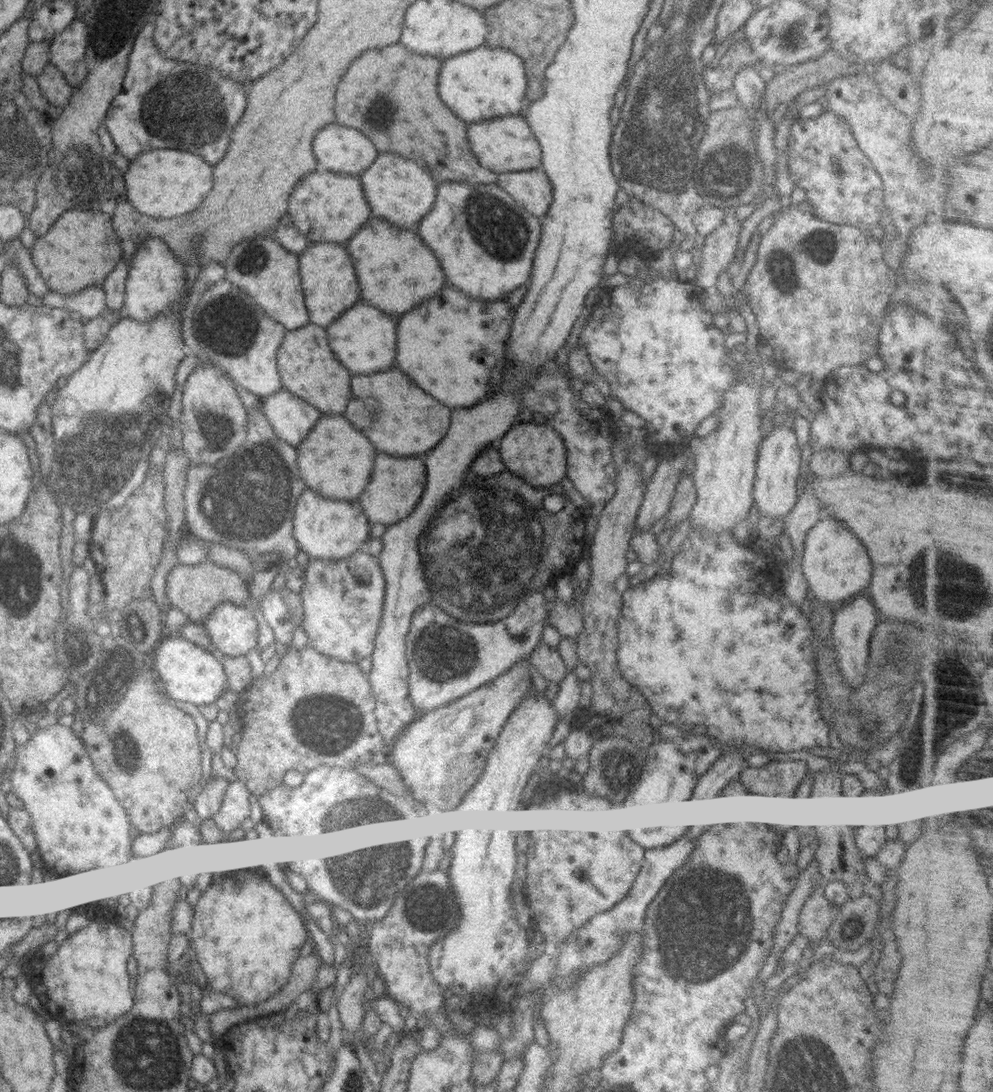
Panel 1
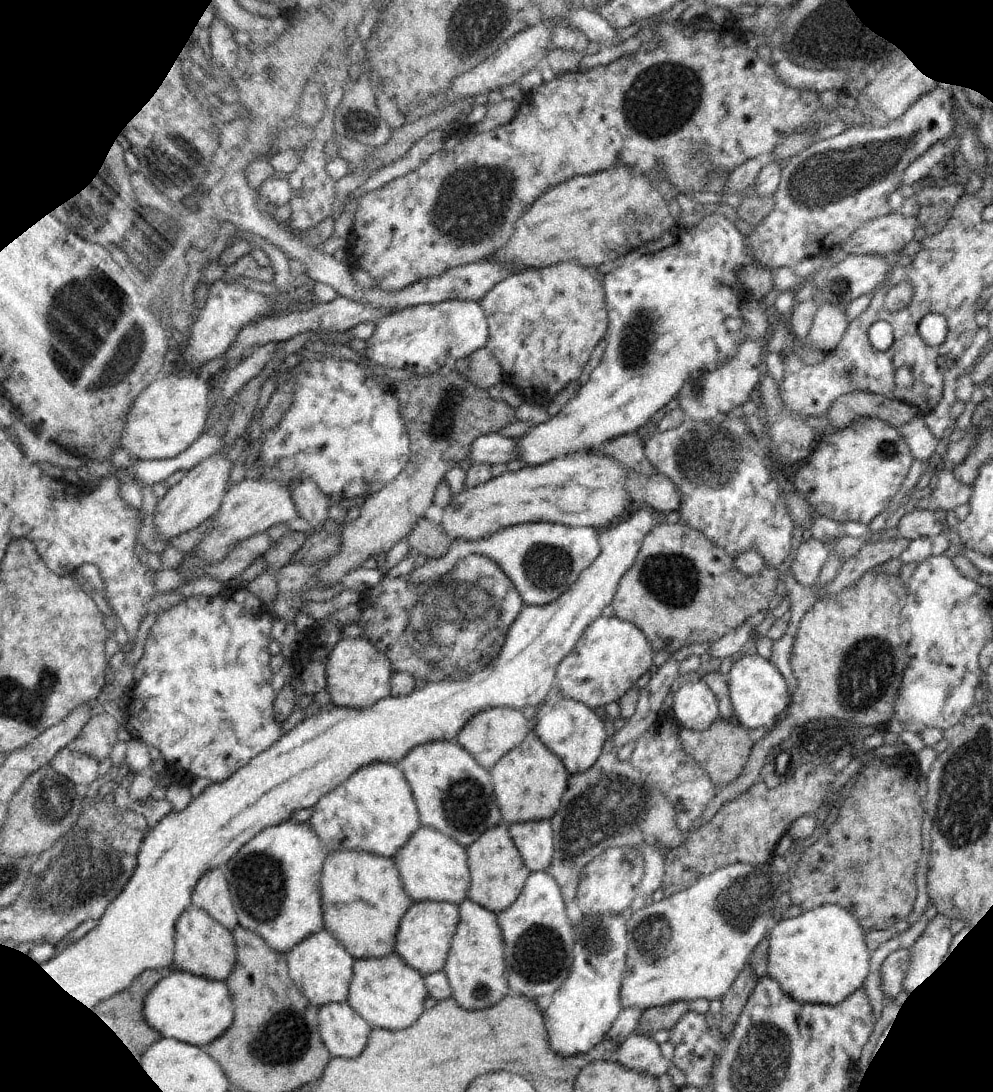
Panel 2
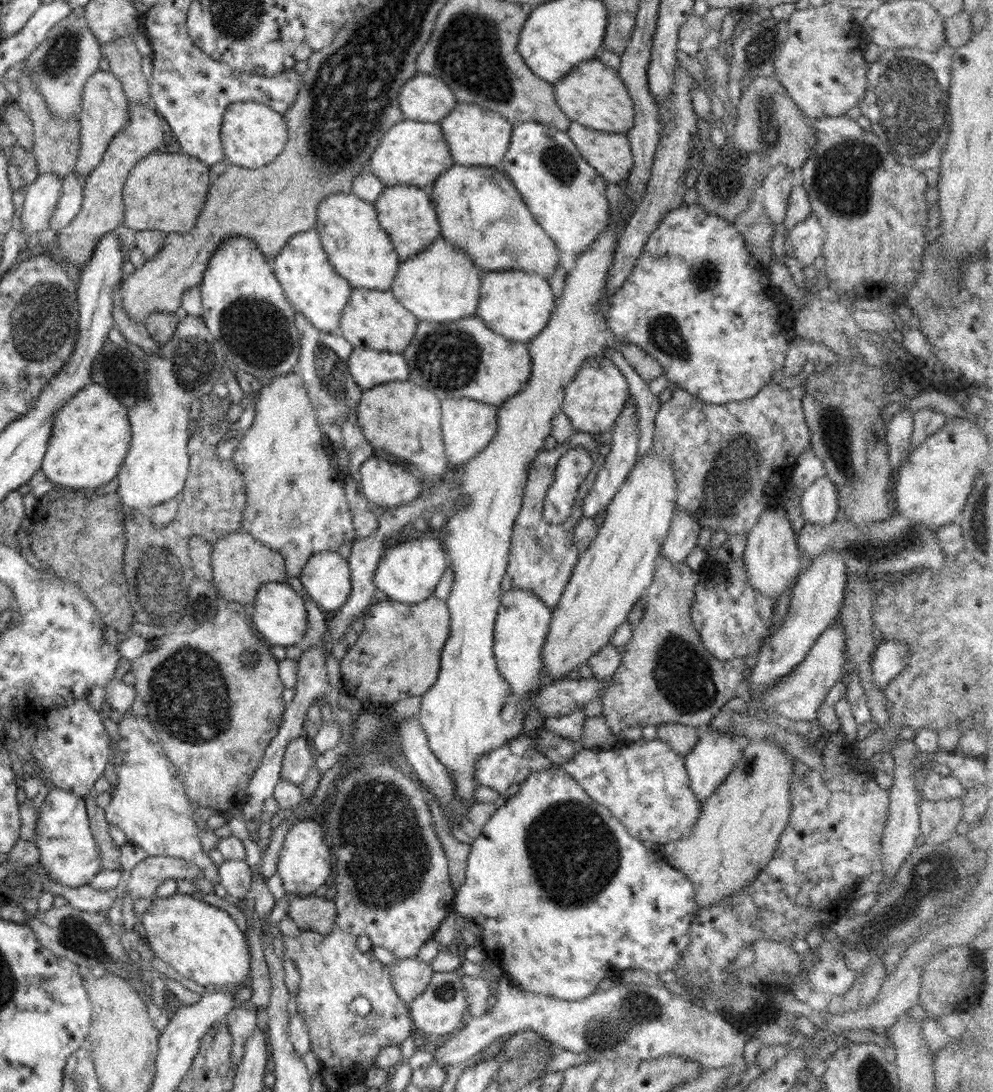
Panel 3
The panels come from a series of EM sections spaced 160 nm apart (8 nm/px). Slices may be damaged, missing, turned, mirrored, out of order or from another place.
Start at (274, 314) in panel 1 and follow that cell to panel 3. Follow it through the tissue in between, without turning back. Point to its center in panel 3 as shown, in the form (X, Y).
(360, 250)

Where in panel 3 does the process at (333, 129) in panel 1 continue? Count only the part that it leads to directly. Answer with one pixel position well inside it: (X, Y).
(424, 98)

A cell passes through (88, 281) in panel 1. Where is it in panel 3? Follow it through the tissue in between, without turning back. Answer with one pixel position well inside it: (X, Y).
(164, 192)

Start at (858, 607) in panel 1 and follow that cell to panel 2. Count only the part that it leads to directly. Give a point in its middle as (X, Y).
(228, 307)

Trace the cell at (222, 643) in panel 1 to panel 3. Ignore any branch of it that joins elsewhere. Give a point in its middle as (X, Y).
(327, 578)

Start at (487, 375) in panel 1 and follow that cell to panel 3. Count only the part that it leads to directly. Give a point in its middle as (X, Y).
(518, 305)

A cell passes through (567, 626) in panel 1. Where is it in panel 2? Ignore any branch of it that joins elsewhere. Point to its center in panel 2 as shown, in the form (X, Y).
(427, 537)

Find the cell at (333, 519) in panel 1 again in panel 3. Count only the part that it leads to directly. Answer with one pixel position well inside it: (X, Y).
(384, 484)

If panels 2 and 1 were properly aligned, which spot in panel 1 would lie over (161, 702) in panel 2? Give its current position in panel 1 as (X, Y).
(686, 323)

